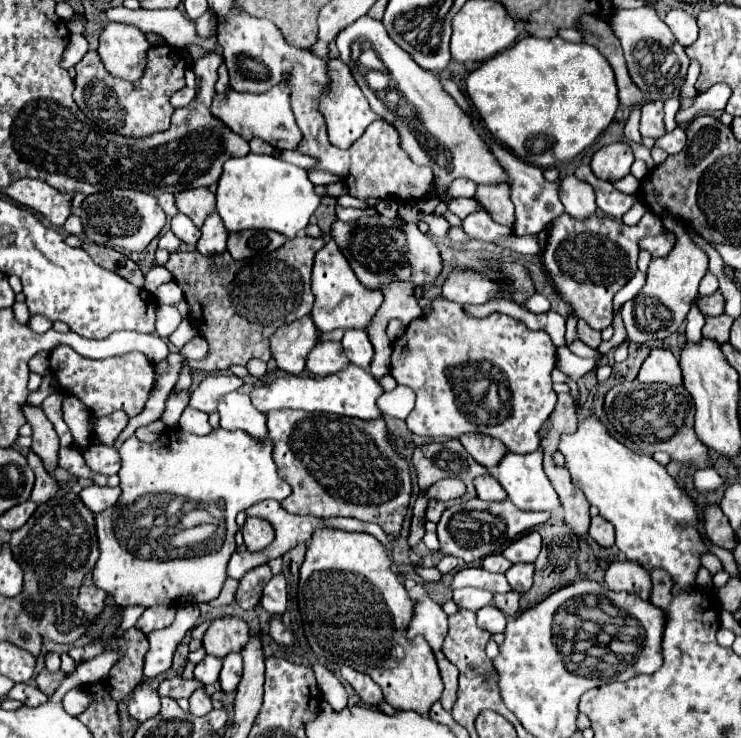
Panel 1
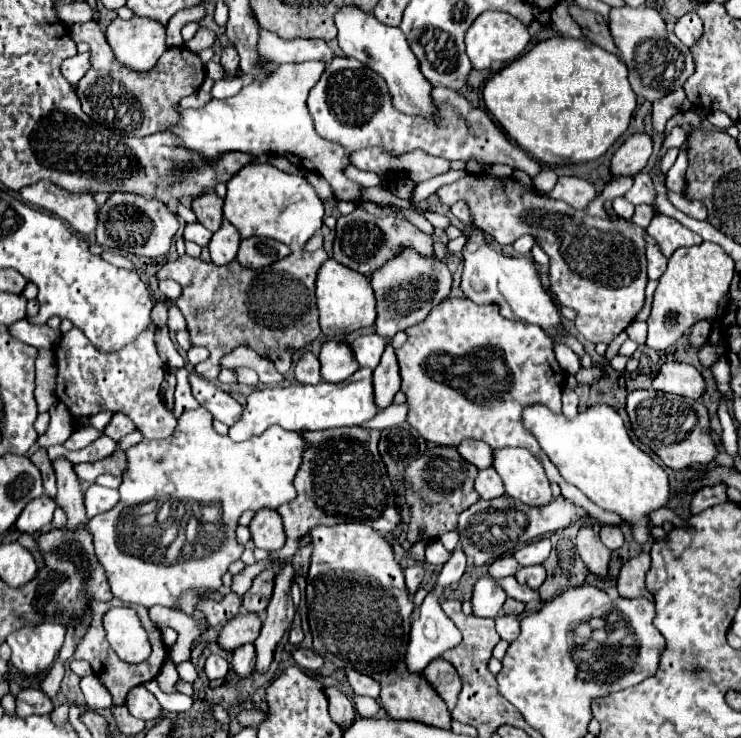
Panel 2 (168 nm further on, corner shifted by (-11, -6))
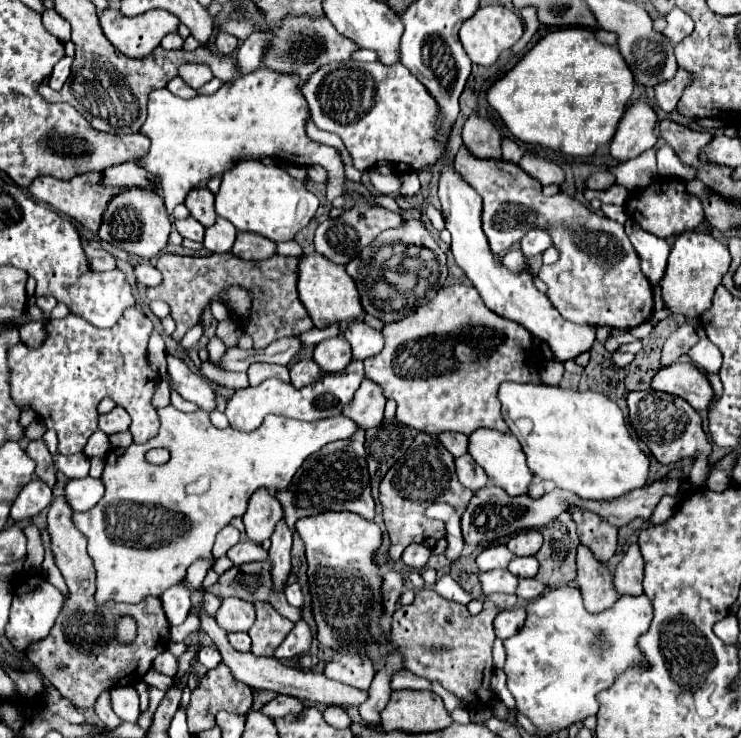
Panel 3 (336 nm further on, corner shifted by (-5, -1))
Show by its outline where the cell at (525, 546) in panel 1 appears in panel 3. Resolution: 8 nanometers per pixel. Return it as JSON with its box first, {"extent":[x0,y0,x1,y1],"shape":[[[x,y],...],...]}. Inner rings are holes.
{"extent":[506,531,542,557],"shape":[[[526,531],[516,537],[512,537],[506,547],[516,555],[516,557],[526,557],[526,555],[536,555],[538,549],[542,547],[542,535],[538,531]]]}

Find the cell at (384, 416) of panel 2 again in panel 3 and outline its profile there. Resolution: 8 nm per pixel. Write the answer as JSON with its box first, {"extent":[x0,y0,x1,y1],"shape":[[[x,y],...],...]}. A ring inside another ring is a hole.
{"extent":[74,405,358,603],"shape":[[[168,405],[168,407],[158,409],[158,415],[160,415],[160,431],[158,431],[158,435],[156,435],[154,439],[150,439],[150,441],[146,441],[146,443],[142,443],[142,445],[132,443],[132,445],[126,447],[126,449],[112,449],[112,451],[106,453],[106,459],[104,459],[104,461],[106,461],[106,467],[104,467],[104,473],[102,473],[102,481],[104,481],[104,485],[106,485],[106,495],[104,495],[104,497],[98,501],[98,505],[94,505],[90,511],[74,513],[74,523],[76,523],[76,527],[86,535],[86,539],[88,539],[88,553],[90,553],[90,557],[94,559],[94,565],[96,565],[96,575],[98,575],[98,579],[96,579],[96,585],[98,585],[98,589],[96,589],[96,601],[98,601],[98,603],[106,603],[106,601],[138,603],[138,601],[144,601],[146,597],[160,597],[170,585],[176,585],[176,583],[186,575],[186,569],[188,569],[196,559],[210,559],[210,561],[214,561],[212,545],[214,545],[216,533],[218,533],[224,525],[228,525],[232,517],[242,517],[242,515],[244,515],[244,511],[246,511],[246,507],[248,507],[248,499],[250,499],[250,495],[252,495],[256,489],[260,489],[260,487],[270,489],[270,491],[286,489],[286,487],[290,485],[294,473],[298,471],[298,467],[302,465],[302,461],[304,461],[308,455],[316,453],[316,451],[322,449],[326,443],[332,443],[332,441],[336,441],[336,439],[348,439],[354,431],[358,431],[358,425],[354,425],[354,421],[350,421],[350,417],[342,417],[342,415],[330,417],[330,419],[322,419],[322,421],[314,421],[314,423],[294,421],[294,419],[270,415],[270,417],[264,419],[264,423],[260,425],[260,429],[256,429],[256,431],[252,431],[252,433],[242,433],[242,431],[236,431],[236,429],[232,429],[232,427],[216,429],[216,427],[210,423],[208,413],[202,411],[202,409],[198,409],[198,411],[194,411],[194,413],[182,413],[182,411],[174,409],[172,405]],[[150,447],[166,447],[166,449],[170,451],[170,459],[172,459],[172,461],[168,459],[170,465],[166,465],[166,463],[164,463],[164,465],[150,465],[150,463],[144,459],[144,453],[146,453]],[[154,507],[164,507],[164,509],[174,511],[174,513],[178,513],[178,515],[182,515],[182,517],[188,517],[190,529],[186,529],[184,533],[178,531],[178,535],[170,535],[170,529],[160,527],[160,525],[162,525],[162,523],[160,523],[160,515],[158,515],[158,517],[154,515]]]}

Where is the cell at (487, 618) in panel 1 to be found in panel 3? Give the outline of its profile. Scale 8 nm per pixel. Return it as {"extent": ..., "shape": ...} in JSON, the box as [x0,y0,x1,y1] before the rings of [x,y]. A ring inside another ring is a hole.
{"extent":[494,607,526,641],"shape":[[[514,607],[510,611],[500,611],[494,619],[496,637],[502,639],[502,641],[512,637],[524,625],[524,619],[526,619],[526,609],[524,607]]]}

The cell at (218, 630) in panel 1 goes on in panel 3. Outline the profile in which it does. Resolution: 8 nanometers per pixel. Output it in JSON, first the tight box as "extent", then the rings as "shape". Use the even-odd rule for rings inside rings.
{"extent":[216,597,256,633],"shape":[[[238,597],[224,599],[218,613],[216,613],[218,625],[228,633],[250,631],[250,627],[254,625],[254,619],[256,619],[254,605],[248,601],[242,601]]]}

